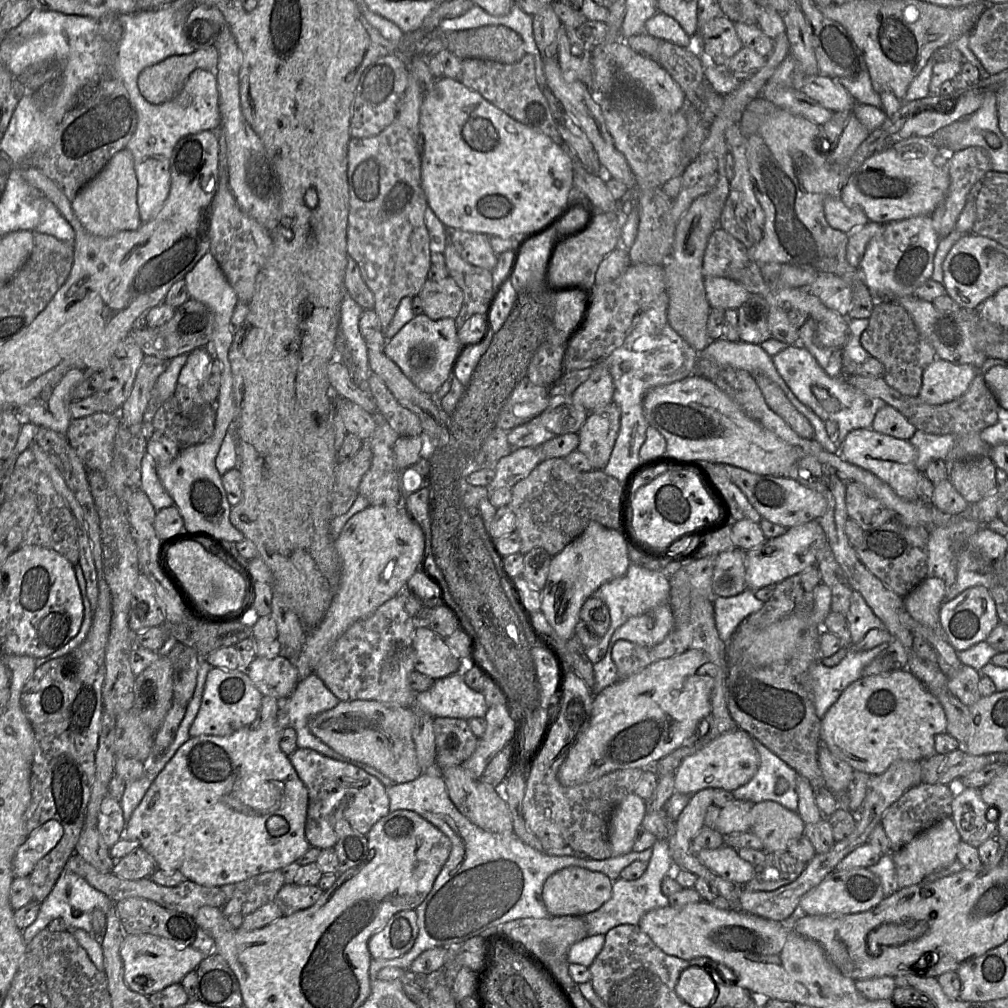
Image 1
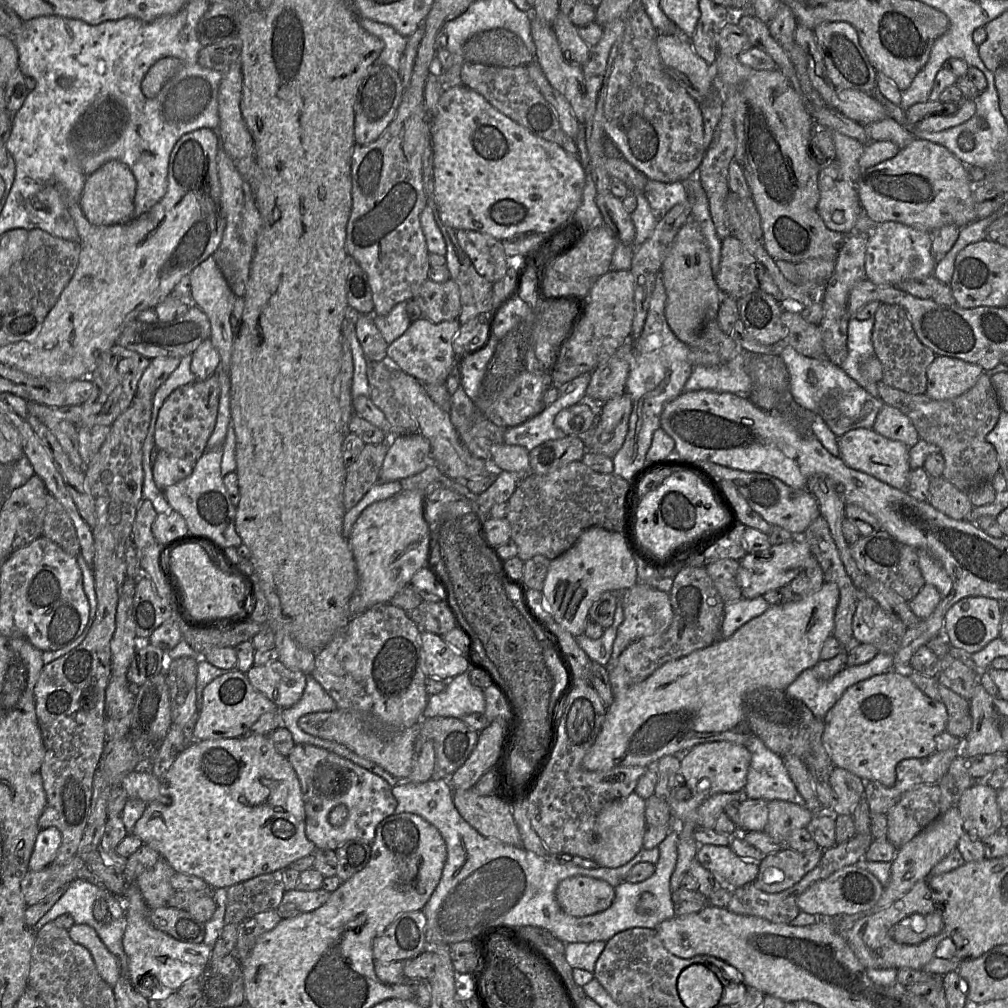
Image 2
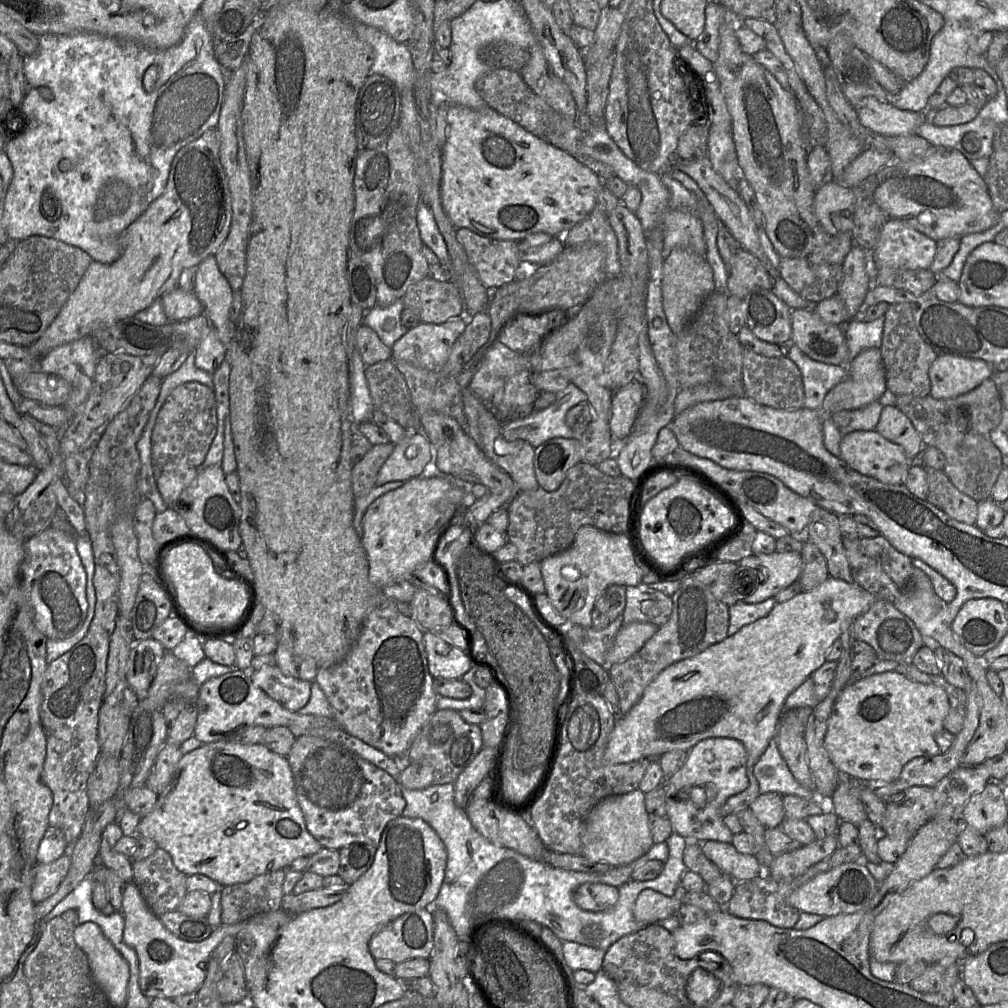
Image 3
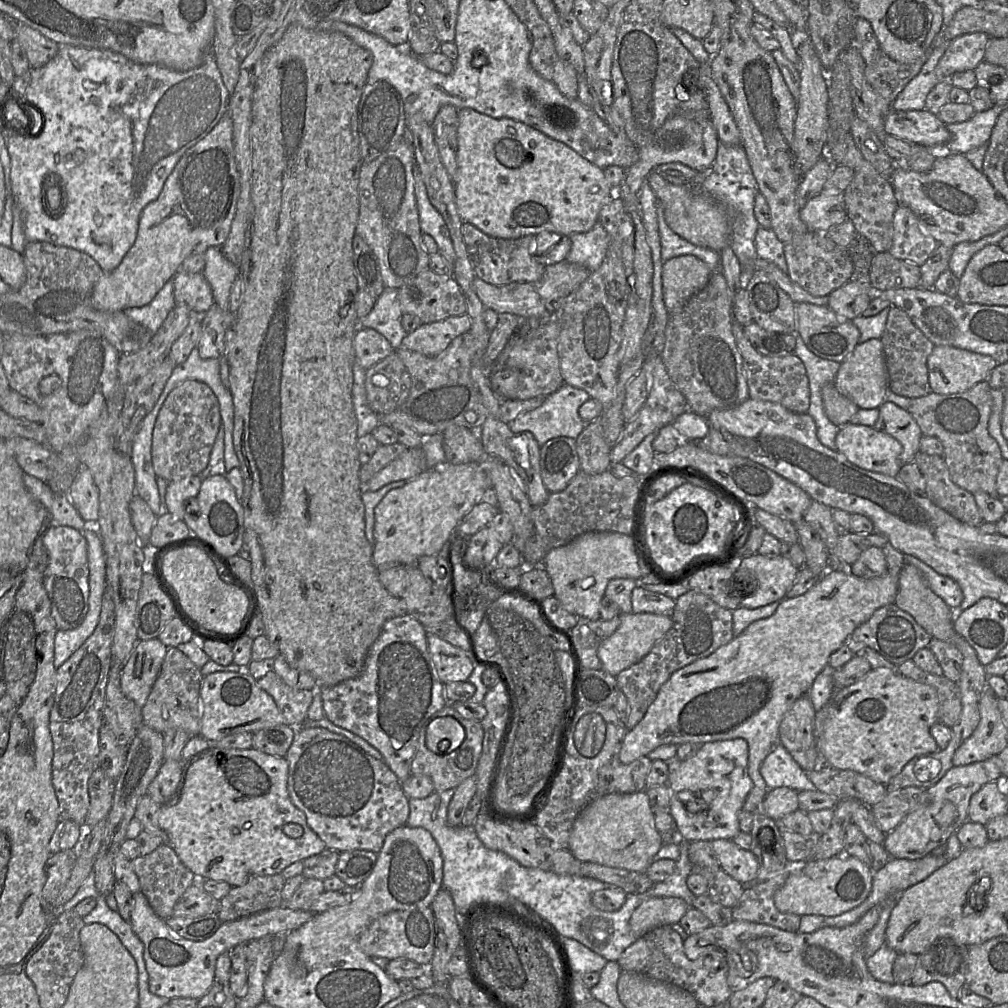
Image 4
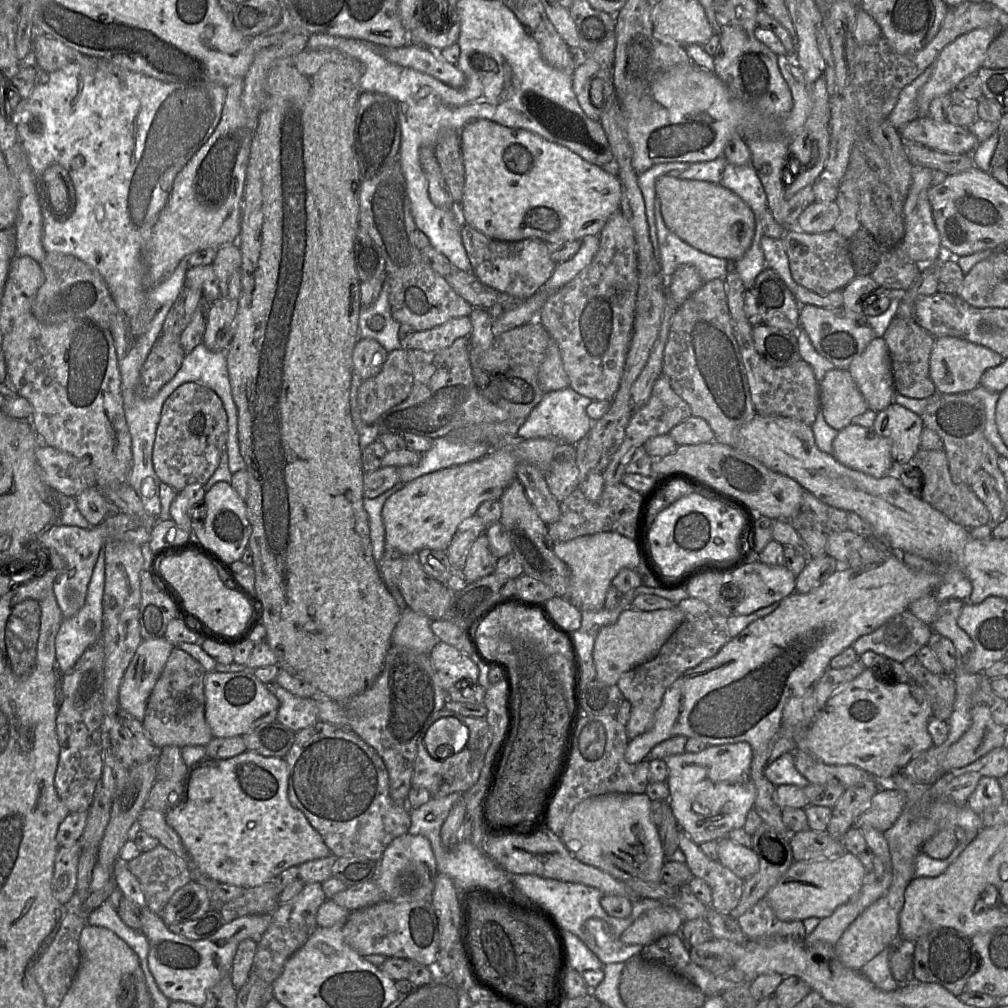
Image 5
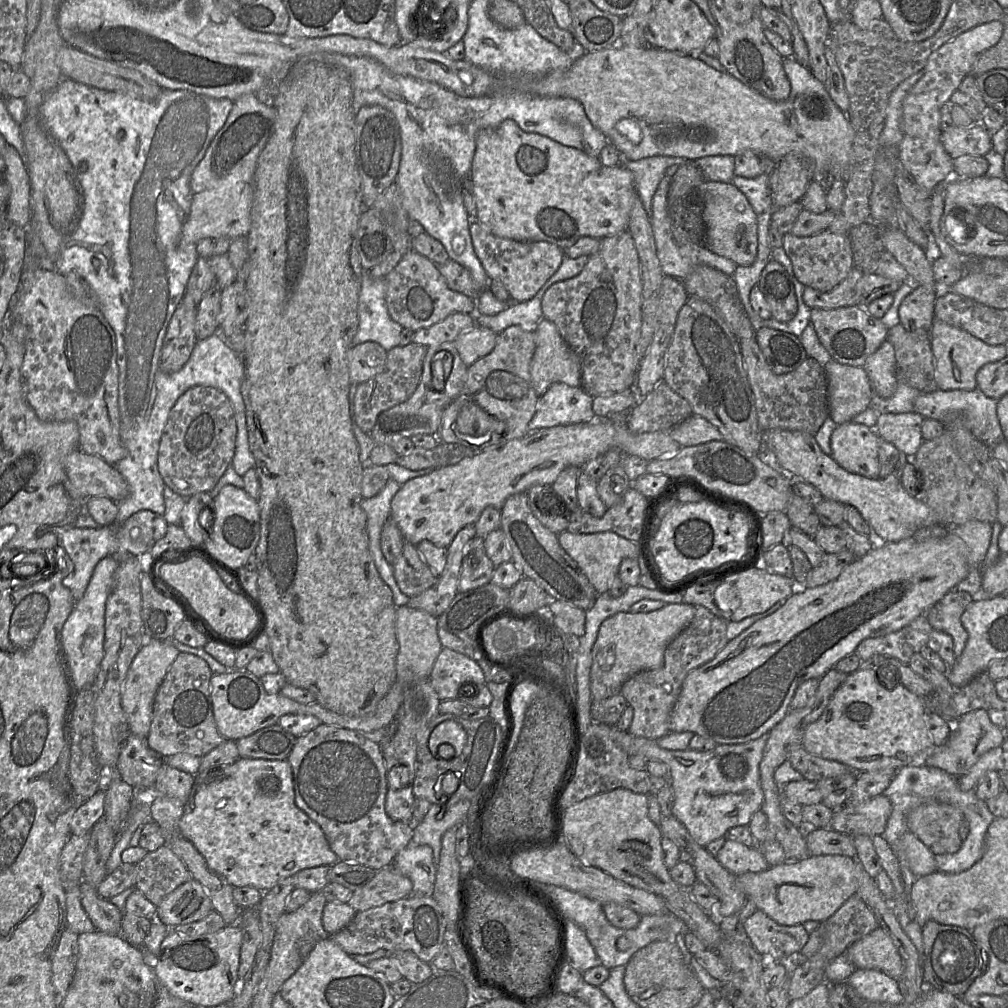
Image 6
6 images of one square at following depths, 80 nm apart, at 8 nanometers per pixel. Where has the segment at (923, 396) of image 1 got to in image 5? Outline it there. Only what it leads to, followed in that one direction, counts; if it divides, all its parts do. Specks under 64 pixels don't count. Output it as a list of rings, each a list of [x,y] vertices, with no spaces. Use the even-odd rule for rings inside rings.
[[[942,336],[934,340],[929,374],[937,393],[970,392],[980,384],[981,376],[987,369],[998,366],[1003,360],[1000,354],[982,345],[957,337]]]

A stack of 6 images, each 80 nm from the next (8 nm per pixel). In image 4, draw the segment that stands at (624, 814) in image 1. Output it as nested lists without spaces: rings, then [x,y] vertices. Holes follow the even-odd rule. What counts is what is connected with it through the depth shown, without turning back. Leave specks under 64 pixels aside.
[[[646,791],[607,794],[586,805],[576,817],[568,841],[568,850],[581,862],[645,873],[662,847]]]

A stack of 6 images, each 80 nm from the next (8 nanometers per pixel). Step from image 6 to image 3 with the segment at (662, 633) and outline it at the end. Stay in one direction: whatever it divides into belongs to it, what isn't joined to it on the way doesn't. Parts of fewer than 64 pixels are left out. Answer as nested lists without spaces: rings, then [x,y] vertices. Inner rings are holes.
[[[630,623],[622,625],[612,647],[606,654],[607,665],[619,664],[637,653],[659,627],[651,623]]]

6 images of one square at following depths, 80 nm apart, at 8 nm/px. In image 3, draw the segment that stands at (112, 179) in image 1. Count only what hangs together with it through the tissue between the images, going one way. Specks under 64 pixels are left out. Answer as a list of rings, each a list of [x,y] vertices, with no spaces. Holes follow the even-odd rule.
[[[111,180],[101,189],[95,210],[95,218],[103,220],[123,213],[130,202],[130,187],[120,180]]]

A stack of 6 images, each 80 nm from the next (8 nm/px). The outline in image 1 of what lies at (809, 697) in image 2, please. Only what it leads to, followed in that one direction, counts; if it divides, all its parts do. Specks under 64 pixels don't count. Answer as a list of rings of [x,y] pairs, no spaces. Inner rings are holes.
[[[883,643],[868,651],[856,651],[854,645],[848,649],[845,658],[835,667],[829,668],[816,661],[809,668],[811,678],[811,688],[814,695],[814,705],[816,715],[822,720],[827,711],[840,698],[843,691],[853,682],[863,678],[863,671],[881,652],[889,647],[890,643]]]

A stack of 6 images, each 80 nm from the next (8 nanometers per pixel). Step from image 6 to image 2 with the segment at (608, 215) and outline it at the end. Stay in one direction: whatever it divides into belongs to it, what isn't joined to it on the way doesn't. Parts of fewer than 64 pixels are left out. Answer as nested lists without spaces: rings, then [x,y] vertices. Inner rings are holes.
[[[465,85],[443,89],[435,113],[428,115],[428,123],[432,146],[434,199],[442,222],[454,230],[473,230],[490,235],[500,241],[526,233],[543,233],[563,238],[565,235],[563,233],[575,221],[573,215],[581,204],[586,183],[586,171],[577,158],[570,155],[558,144],[543,139],[516,123],[493,107],[482,95]]]

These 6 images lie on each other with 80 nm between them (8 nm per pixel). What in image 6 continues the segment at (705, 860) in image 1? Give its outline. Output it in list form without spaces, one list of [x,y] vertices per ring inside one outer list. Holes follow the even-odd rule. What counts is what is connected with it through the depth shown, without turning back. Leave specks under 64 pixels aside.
[[[733,839],[726,840],[715,858],[724,868],[737,876],[760,873],[769,868],[765,857],[756,847],[748,847]]]

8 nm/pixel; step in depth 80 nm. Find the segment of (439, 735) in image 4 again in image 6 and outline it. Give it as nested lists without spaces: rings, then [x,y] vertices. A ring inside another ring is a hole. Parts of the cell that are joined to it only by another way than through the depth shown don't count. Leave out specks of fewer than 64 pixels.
[[[446,720],[433,729],[428,747],[434,758],[451,760],[461,754],[466,743],[465,729],[453,720]]]

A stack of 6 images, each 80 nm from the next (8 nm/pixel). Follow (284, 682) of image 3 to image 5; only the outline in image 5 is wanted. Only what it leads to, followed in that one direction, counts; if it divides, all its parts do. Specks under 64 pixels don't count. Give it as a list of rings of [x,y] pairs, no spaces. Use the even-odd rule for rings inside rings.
[[[276,682],[266,685],[279,701],[276,721],[293,732],[308,728],[319,721],[317,716],[317,703],[315,698],[300,698]]]

